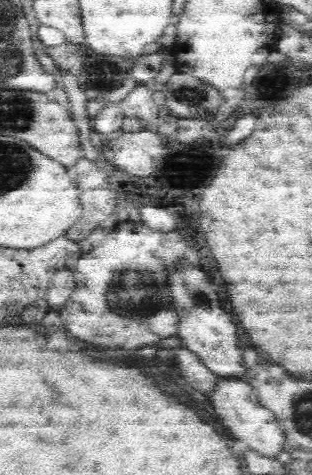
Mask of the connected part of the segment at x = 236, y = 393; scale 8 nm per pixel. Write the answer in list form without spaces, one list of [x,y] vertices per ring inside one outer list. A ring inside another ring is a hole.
[[[220,378],[214,394],[206,397],[220,422],[230,430],[232,439],[239,439],[250,451],[257,452],[266,458],[278,458],[278,454],[285,450],[284,429],[282,423],[274,417],[270,409],[258,402],[253,388],[243,379]]]

